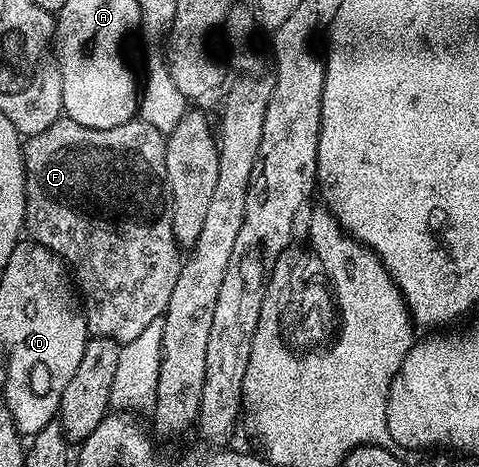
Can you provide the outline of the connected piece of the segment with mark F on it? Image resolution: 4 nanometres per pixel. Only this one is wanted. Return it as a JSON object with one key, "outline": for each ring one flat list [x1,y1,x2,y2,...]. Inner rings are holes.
{"outline":[[65,115,55,121,53,127,45,127,45,131,41,131,23,141,23,162,25,163,25,175,27,176,25,179,26,232,40,245,44,245,49,251,53,251,58,257,62,257,66,261,68,270,73,274,78,296,81,298,83,314,87,317,88,334,91,337,108,337,118,341,120,346,123,347,134,343,138,337,142,337,145,327,149,327,149,323,162,318,169,303,169,295,173,295,173,287,177,287,181,249,175,243,169,198,165,188,167,179,167,172,165,171,166,146,164,134,159,133,149,123,140,119,132,119,121,123,121,127,90,129,89,127,81,127,81,123,77,123]]}

